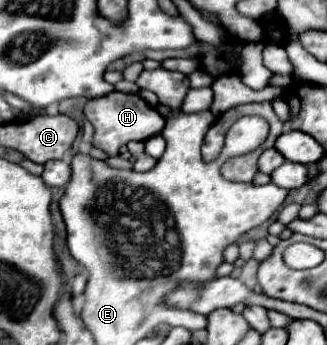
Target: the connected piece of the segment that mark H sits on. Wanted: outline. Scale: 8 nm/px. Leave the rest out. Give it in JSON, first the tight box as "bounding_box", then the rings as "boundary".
{"bounding_box":[85,91,165,155],"boundary":[[[113,91],[97,99],[89,99],[85,105],[85,117],[95,127],[93,145],[107,151],[109,155],[119,155],[119,147],[127,145],[129,141],[145,141],[153,135],[159,135],[165,123],[157,109],[147,105],[139,95],[125,95],[119,91]]]}

